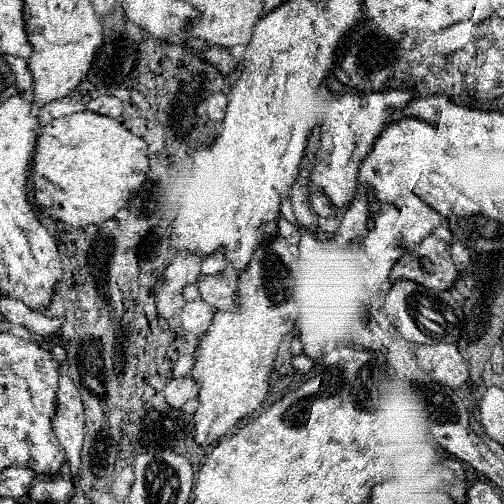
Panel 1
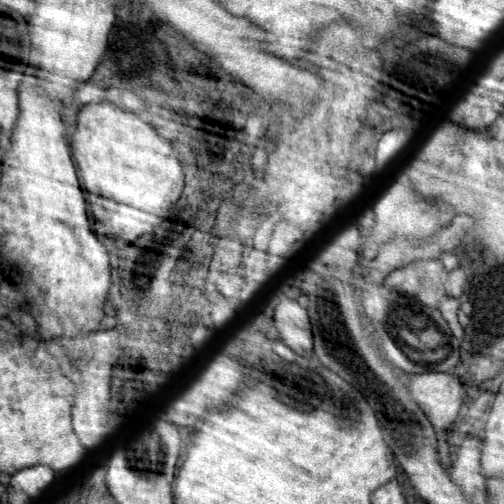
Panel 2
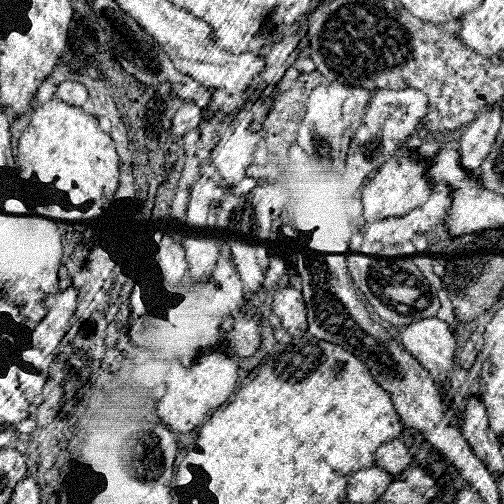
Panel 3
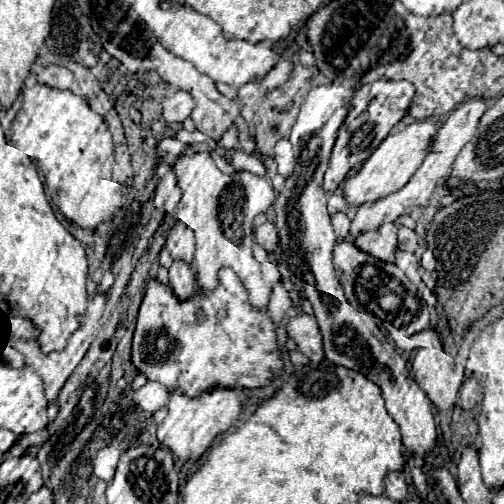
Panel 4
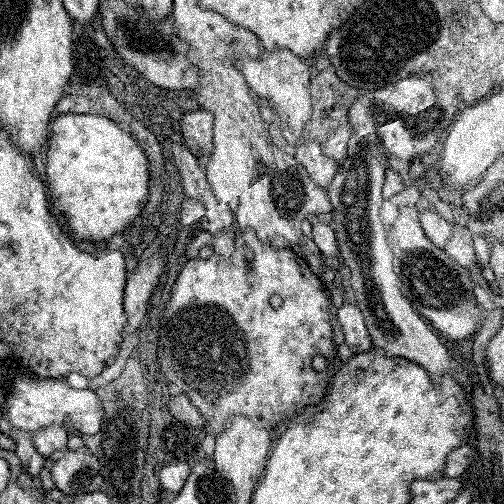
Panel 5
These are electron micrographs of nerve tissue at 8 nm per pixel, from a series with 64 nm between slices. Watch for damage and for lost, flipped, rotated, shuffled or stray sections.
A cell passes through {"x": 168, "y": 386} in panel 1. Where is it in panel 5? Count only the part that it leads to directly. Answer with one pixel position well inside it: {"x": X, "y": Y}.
{"x": 181, "y": 409}

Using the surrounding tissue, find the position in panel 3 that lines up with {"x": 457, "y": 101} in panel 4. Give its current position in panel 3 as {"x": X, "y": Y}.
{"x": 468, "y": 117}

